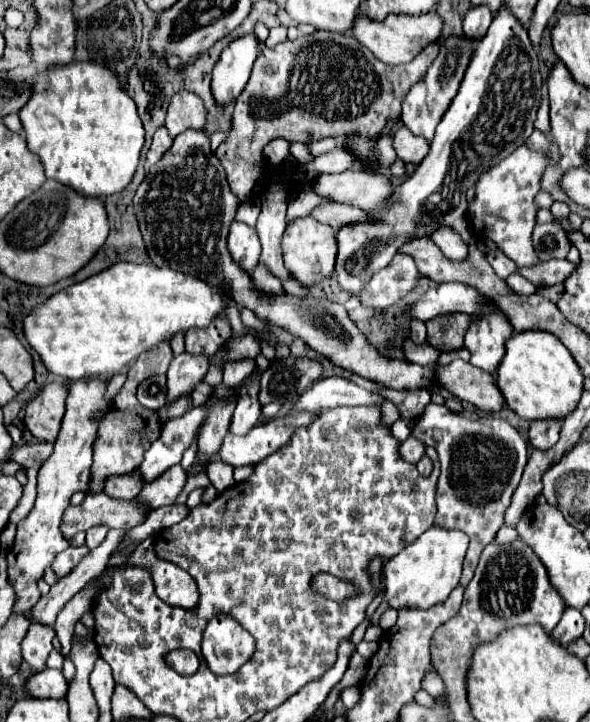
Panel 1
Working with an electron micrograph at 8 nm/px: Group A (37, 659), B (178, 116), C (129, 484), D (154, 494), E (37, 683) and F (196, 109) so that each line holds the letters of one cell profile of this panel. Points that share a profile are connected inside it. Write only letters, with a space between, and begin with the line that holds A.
A
B F
C
D
E

